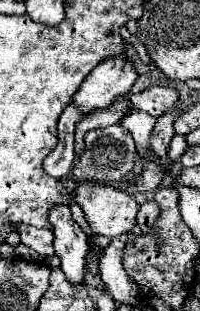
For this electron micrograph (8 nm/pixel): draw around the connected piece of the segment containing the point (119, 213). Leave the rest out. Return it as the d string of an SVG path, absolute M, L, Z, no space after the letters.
M81 182L73 188L73 202L81 206L95 234L113 240L123 232L131 232L135 226L139 204L123 190Z

